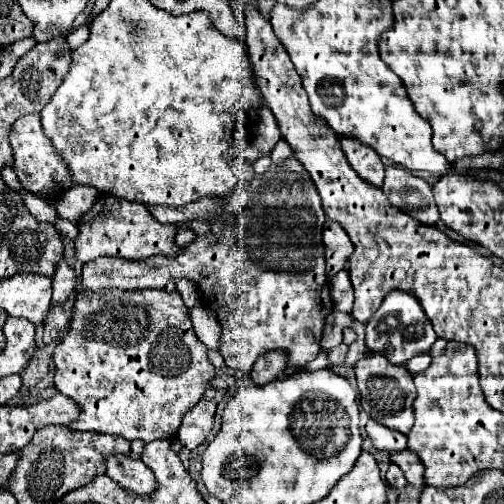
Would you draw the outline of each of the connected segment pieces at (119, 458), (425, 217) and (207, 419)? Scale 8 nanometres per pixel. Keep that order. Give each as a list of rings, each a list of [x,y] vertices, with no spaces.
[[[111,455],[107,459],[107,475],[125,491],[135,495],[151,495],[157,479],[141,459],[127,455]]]
[[[389,165],[385,169],[385,183],[381,187],[395,207],[401,207],[407,215],[413,215],[419,223],[435,225],[439,219],[437,205],[433,201],[431,187],[425,179],[397,167]]]
[[[201,399],[189,413],[185,413],[177,439],[187,447],[195,449],[199,447],[211,433],[213,429],[213,417],[215,417],[217,403],[215,401],[205,401]]]

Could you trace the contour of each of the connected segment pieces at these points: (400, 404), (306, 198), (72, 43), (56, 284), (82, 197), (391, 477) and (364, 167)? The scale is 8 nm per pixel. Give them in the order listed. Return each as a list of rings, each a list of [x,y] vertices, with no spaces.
[[[365,355],[361,361],[355,365],[355,377],[357,377],[357,387],[361,393],[361,407],[363,411],[371,417],[377,419],[377,423],[409,433],[413,427],[413,399],[415,399],[415,385],[413,385],[413,375],[399,365],[393,365],[385,359],[385,355]]]
[[[289,157],[271,173],[255,177],[247,189],[237,189],[225,199],[229,199],[229,205],[223,213],[229,215],[217,217],[215,223],[211,223],[211,233],[199,235],[177,257],[153,257],[143,263],[117,257],[97,257],[83,263],[81,291],[99,293],[105,289],[161,289],[169,281],[187,277],[199,285],[203,305],[217,313],[223,327],[219,351],[229,367],[249,373],[257,361],[257,355],[269,349],[285,349],[289,353],[289,365],[301,369],[321,351],[319,339],[325,317],[333,311],[321,243],[325,213],[315,185],[303,165],[295,157]]]
[[[83,25],[83,27],[75,29],[75,31],[71,31],[71,33],[67,35],[69,49],[71,49],[71,51],[75,51],[79,45],[83,45],[83,43],[87,41],[87,37],[89,37],[89,29],[87,29],[87,25]]]
[[[61,259],[57,275],[53,275],[51,279],[53,279],[53,303],[55,305],[63,303],[67,297],[73,297],[73,293],[75,293],[75,271],[71,271],[71,267],[67,265],[65,259]]]
[[[77,185],[77,187],[63,191],[63,195],[55,201],[59,217],[77,223],[81,219],[81,215],[85,211],[89,211],[89,207],[97,199],[97,195],[99,195],[99,191],[89,185],[81,185],[81,187]]]
[[[395,463],[389,465],[389,471],[387,471],[385,479],[387,479],[387,483],[389,483],[391,487],[395,487],[395,489],[403,489],[403,487],[407,485],[407,479],[401,475],[401,469],[399,469]]]
[[[341,137],[341,149],[349,161],[349,165],[373,187],[381,187],[383,183],[383,161],[375,151],[369,151],[369,147],[361,147],[357,139]]]

